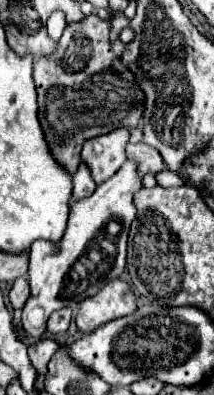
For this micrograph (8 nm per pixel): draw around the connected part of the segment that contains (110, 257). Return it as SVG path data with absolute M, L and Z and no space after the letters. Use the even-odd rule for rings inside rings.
M126 161L122 169L108 181L96 187L92 197L76 201L70 207L68 227L60 241L38 239L30 247L30 299L22 311L22 327L30 337L40 337L46 331L46 321L52 311L64 307L64 303L78 305L82 299L98 293L106 281L118 277L126 265L126 241L130 223L136 217L132 195L142 187L140 175L132 161Z

